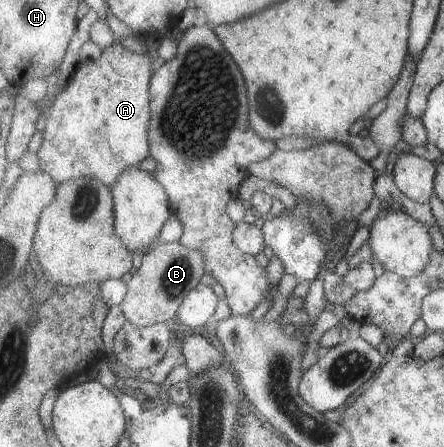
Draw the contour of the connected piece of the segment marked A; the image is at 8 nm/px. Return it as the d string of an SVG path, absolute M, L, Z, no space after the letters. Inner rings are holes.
M113 43L103 50L96 60L81 61L75 67L68 86L54 98L47 111L43 139L38 158L41 170L49 173L60 186L66 180L96 178L106 187L112 188L122 172L136 167L150 155L150 82L152 58L147 53L136 54L124 48L120 43Z

